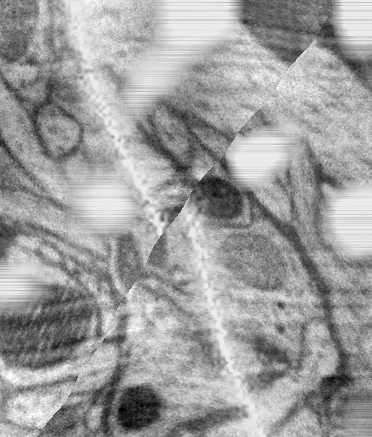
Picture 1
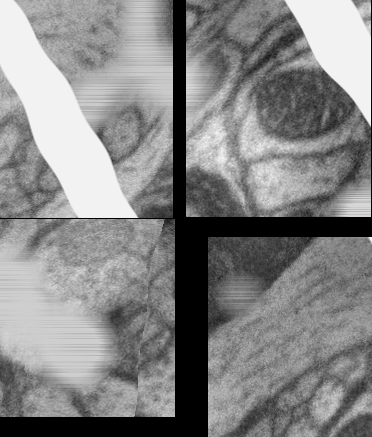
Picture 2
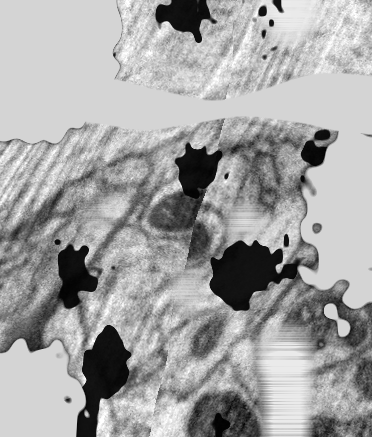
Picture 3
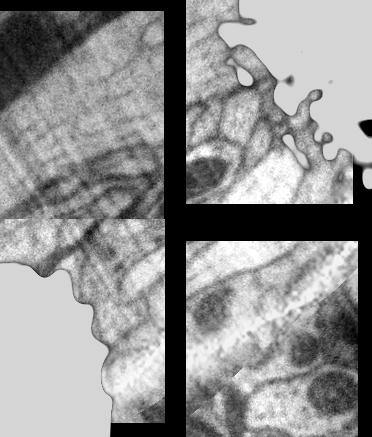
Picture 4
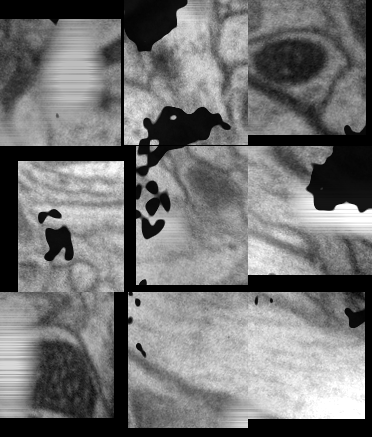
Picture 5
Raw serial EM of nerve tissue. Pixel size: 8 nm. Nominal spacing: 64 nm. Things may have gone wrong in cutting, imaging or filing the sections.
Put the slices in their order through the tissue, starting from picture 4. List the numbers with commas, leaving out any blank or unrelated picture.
4, 3, 2, 1, 5

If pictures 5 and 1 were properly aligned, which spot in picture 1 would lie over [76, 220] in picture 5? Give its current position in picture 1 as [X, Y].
[72, 226]

